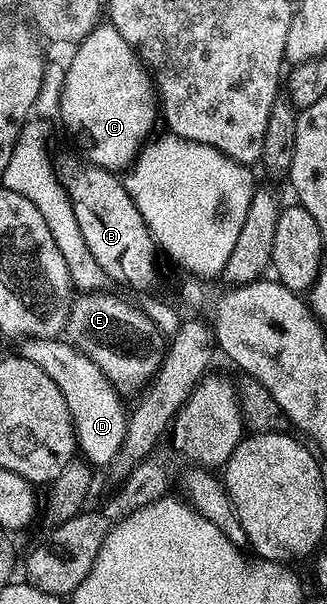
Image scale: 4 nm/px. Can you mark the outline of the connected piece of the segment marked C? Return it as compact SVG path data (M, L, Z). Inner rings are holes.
M99 22L92 32L78 43L74 52L75 57L67 64L67 77L62 102L59 103L58 119L63 119L68 134L75 136L76 142L79 143L78 151L88 160L102 168L124 169L138 155L148 137L156 131L155 119L158 121L161 116L157 89L152 77L135 49L129 46L129 42L125 42L125 38L121 38L121 34L117 34L117 30L109 22Z

